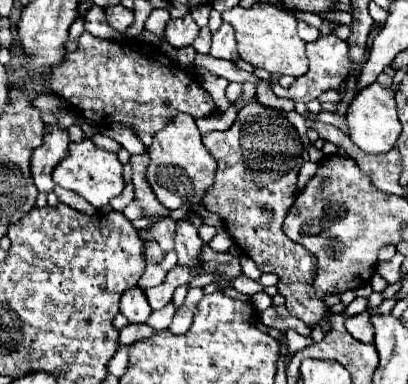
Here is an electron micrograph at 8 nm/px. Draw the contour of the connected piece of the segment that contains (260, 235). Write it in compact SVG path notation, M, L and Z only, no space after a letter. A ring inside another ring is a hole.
M253 98L239 110L229 130L205 134L203 144L217 160L215 184L205 192L203 204L223 218L229 236L239 244L243 254L253 258L261 272L279 276L277 288L287 300L287 310L307 325L317 324L328 309L315 296L313 288L317 264L313 254L305 252L301 244L295 244L283 232L283 220L293 204L297 174L303 162L299 150L303 144L295 128L275 108L267 108Z

